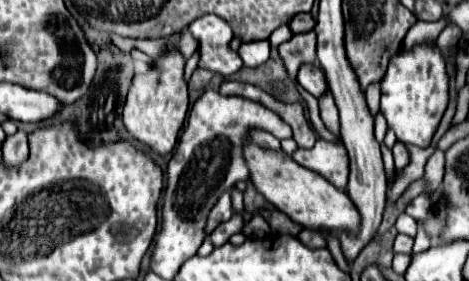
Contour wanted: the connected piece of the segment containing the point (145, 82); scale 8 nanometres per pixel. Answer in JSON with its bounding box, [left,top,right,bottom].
[123,51,189,155]

